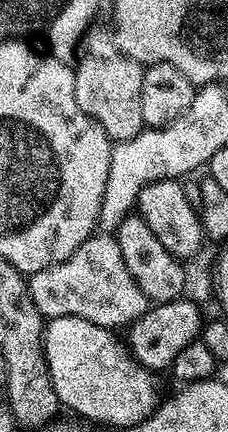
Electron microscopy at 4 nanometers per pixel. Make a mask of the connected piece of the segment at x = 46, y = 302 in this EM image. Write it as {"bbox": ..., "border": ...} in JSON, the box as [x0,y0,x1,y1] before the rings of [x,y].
{"bbox":[28,233,151,329],"border":[[[94,233],[67,261],[59,265],[50,265],[47,269],[39,269],[39,273],[28,276],[31,301],[39,309],[46,320],[55,317],[83,317],[83,321],[95,321],[95,325],[103,325],[110,329],[128,328],[143,313],[148,311],[151,304],[149,298],[135,285],[131,273],[127,273],[127,265],[123,261],[123,253],[119,249],[116,238],[109,233]]]}

